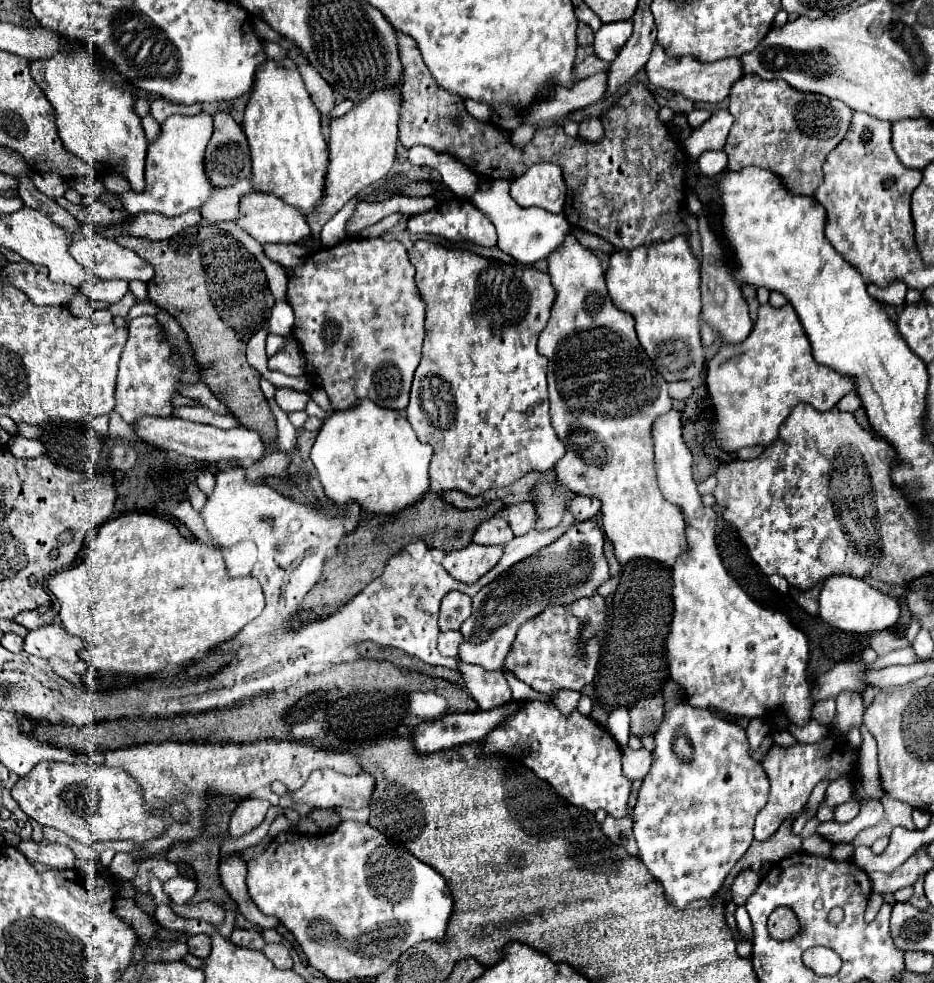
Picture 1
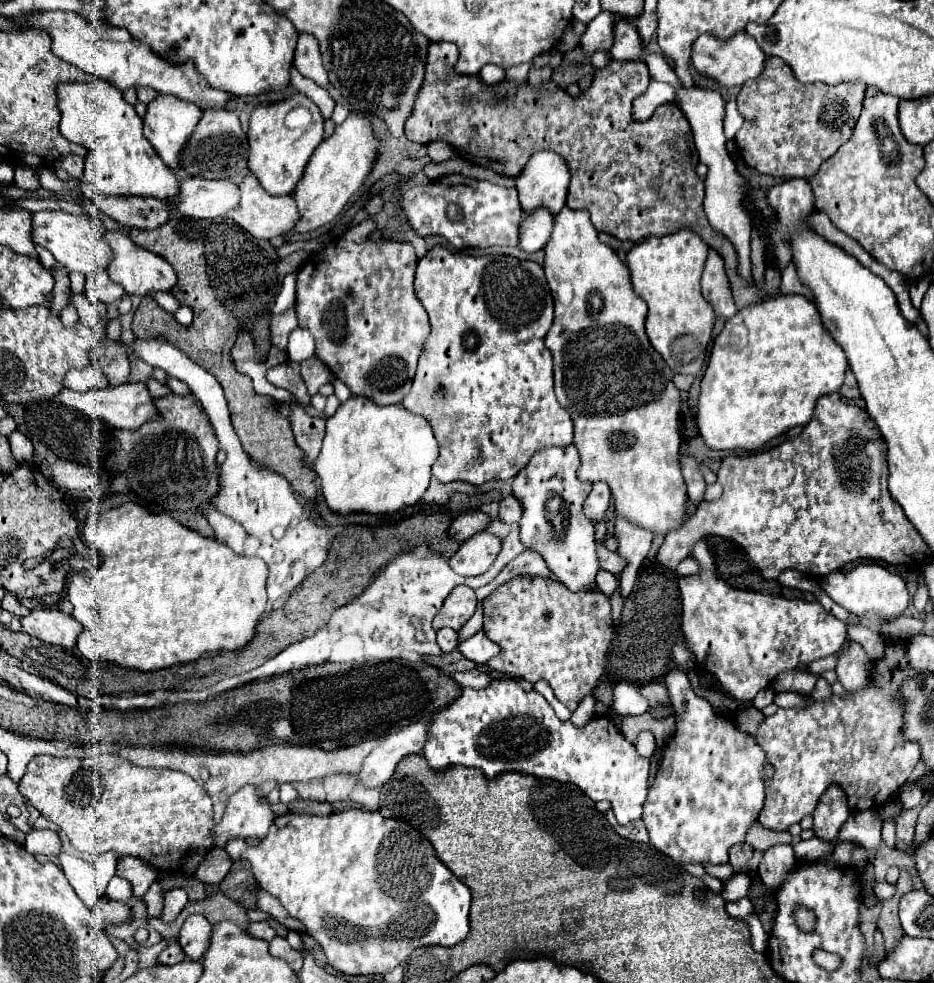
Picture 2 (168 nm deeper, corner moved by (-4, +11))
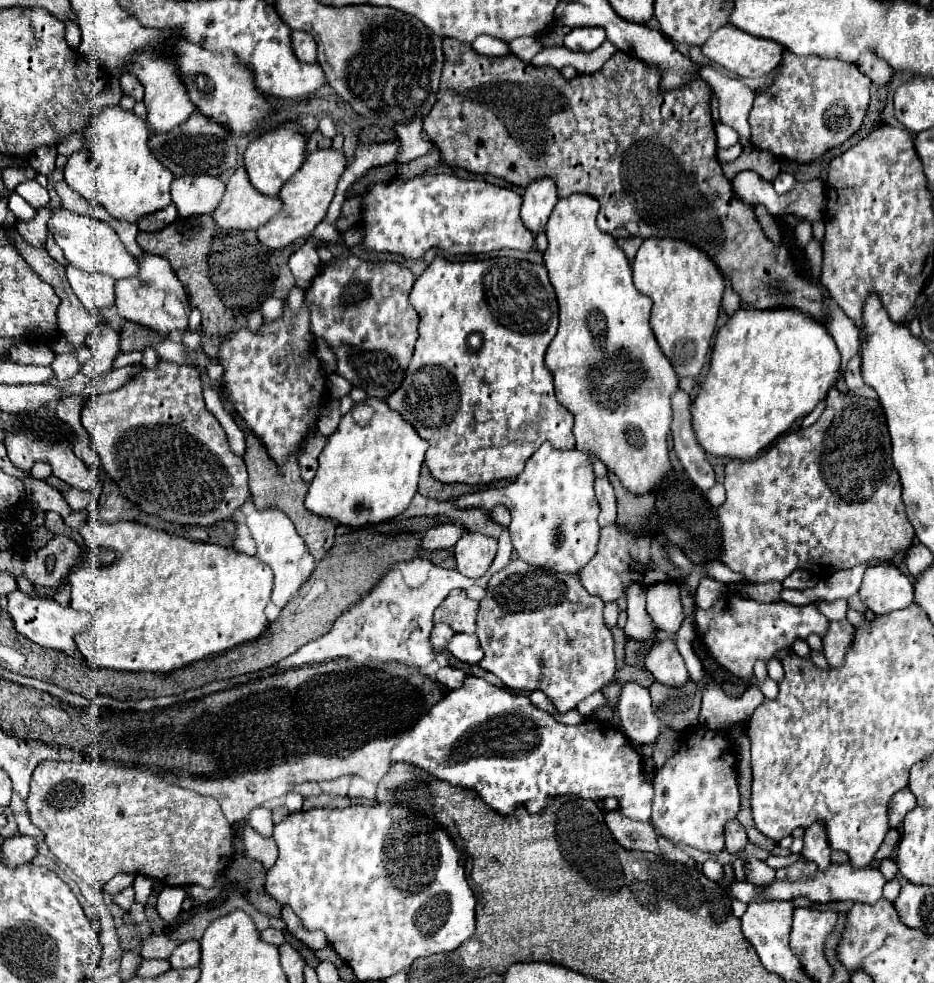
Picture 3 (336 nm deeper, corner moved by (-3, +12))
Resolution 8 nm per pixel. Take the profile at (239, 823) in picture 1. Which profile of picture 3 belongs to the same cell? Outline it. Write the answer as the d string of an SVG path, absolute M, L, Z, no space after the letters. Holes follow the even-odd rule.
M244 823L242 839L244 839L246 857L258 859L266 869L276 861L276 845L274 845L274 841L260 835L258 831L254 831L250 823Z

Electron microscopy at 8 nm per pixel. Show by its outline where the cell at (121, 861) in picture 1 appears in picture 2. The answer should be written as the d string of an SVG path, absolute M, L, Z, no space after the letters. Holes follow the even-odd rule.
M125 856L117 862L117 876L125 878L131 884L131 892L135 898L141 898L151 882L157 878L157 870L139 858Z

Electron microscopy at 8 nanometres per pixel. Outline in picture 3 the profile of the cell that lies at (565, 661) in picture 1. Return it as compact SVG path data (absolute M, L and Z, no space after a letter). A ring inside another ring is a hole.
M518 558L506 569L494 573L494 577L488 581L486 597L480 601L476 621L476 635L484 649L480 667L500 677L510 689L544 691L554 701L556 709L560 713L566 713L614 679L614 639L604 623L602 611L604 603L600 601L600 597L586 593L586 589L580 585L578 575L570 577L568 573L546 571Z

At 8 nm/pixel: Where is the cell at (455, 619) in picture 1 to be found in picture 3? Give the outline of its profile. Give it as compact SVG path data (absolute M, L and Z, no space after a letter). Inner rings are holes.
M454 589L434 611L434 623L446 623L456 633L474 633L476 631L478 601L468 599L464 589Z

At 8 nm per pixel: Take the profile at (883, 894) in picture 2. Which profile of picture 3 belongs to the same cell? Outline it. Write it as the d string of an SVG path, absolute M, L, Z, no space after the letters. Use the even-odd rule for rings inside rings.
M850 863L844 865L832 865L828 871L818 871L812 879L800 879L796 883L780 883L774 881L770 885L766 885L764 889L748 883L748 881L736 881L732 885L732 889L728 891L732 897L740 899L742 903L750 903L754 899L794 899L798 895L808 897L810 901L816 903L826 903L826 901L856 901L856 903L876 903L878 899L882 899L882 887L884 887L886 879L884 875L874 869L874 867L862 867L862 869L852 869Z

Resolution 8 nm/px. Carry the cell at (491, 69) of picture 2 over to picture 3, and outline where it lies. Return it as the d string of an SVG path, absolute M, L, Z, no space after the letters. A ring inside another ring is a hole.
M480 37L478 41L474 41L472 49L484 57L506 57L510 53L510 49L508 49L508 45L504 45L504 41L494 41L492 37Z

